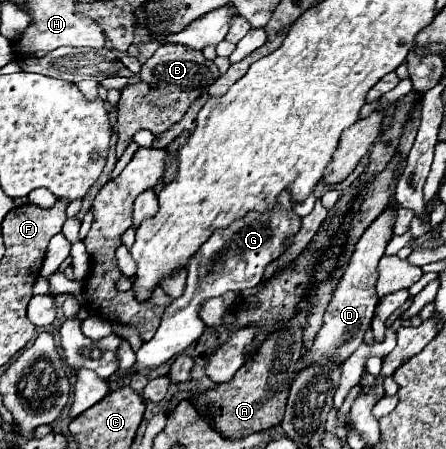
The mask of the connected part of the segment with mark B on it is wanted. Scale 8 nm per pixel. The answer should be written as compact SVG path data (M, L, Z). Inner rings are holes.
M165 43L161 45L151 59L147 59L141 67L139 73L139 83L127 85L121 91L121 99L117 103L119 107L119 117L115 125L117 133L117 145L115 145L115 155L117 159L123 155L125 147L131 143L133 133L137 129L149 129L155 135L165 133L171 125L179 123L185 111L191 107L191 103L209 87L217 81L219 71L213 61L207 61L203 53L191 51L189 47ZM155 83L155 87L151 87Z

